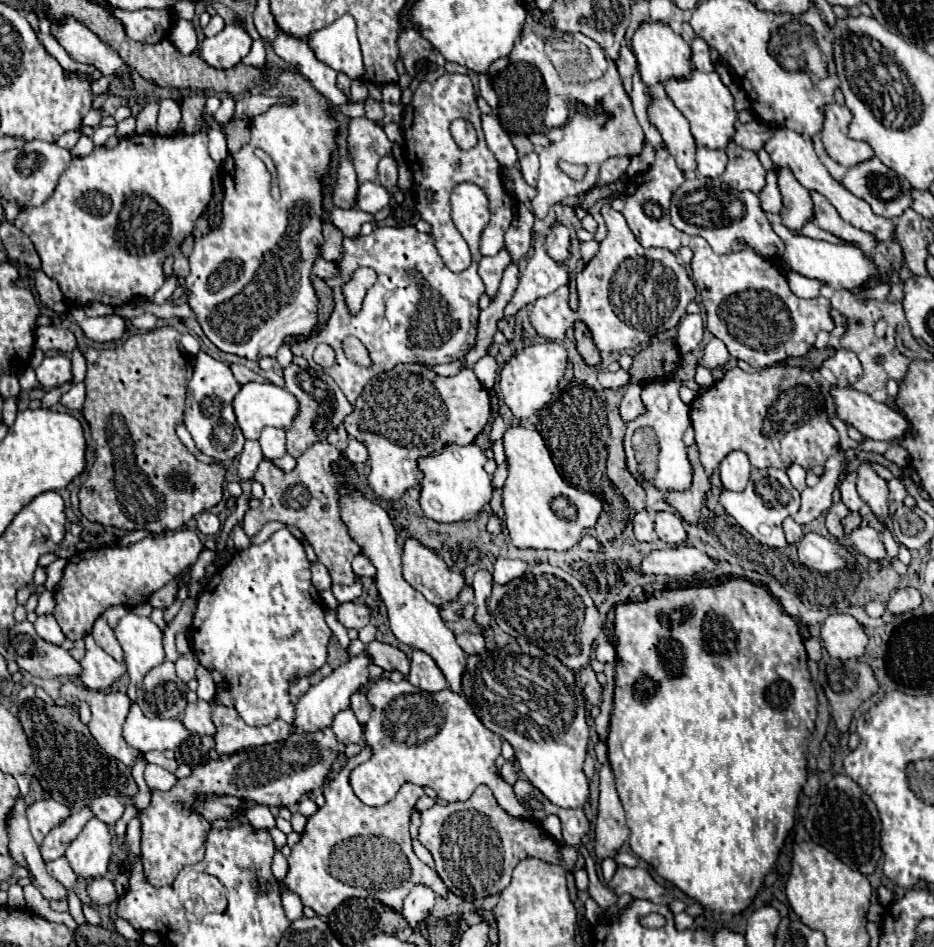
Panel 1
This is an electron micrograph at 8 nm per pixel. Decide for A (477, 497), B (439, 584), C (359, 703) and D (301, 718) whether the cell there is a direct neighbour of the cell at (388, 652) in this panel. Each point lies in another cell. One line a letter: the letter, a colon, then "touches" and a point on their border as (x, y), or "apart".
A: apart
B: apart
C: apart
D: touches (367, 656)

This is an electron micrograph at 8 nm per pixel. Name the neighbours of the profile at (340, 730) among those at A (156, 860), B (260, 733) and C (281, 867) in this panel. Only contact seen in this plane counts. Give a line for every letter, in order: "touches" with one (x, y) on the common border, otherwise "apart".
A: touches (334, 734)
B: apart
C: apart

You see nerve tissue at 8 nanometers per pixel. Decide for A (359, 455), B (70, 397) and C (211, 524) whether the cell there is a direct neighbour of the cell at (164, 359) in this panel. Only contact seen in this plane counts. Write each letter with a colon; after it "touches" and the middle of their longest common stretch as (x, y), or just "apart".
A: apart
B: touches (84, 395)
C: touches (200, 513)

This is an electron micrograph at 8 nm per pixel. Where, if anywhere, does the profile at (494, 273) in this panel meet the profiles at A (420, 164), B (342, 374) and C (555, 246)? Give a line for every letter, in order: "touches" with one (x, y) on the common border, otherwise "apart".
A: touches (495, 254)
B: touches (479, 275)
C: apart

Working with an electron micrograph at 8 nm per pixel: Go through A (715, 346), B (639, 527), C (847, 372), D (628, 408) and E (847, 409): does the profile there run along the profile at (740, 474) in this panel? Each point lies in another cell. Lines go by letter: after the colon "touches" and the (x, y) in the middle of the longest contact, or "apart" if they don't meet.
A: apart
B: apart
C: apart
D: apart
E: apart

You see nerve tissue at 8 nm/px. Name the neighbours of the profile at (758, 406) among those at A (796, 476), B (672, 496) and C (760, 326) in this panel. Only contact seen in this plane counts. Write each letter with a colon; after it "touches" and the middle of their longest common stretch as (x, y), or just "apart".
A: touches (796, 464)
B: touches (700, 461)
C: touches (768, 367)

